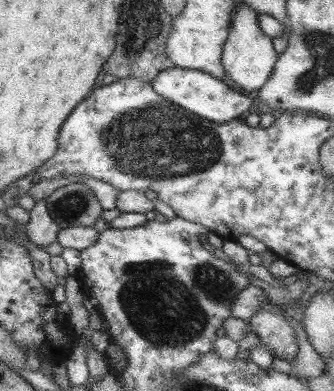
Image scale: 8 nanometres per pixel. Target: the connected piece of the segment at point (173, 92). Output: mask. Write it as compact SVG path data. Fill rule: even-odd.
M177 67L163 70L157 74L157 77L151 81L150 85L153 92L159 94L159 97L165 98L165 100L175 104L175 106L191 111L193 114L215 124L225 124L239 117L252 104L252 100L248 98L246 93L233 92L220 79L213 78L209 74L197 70Z

